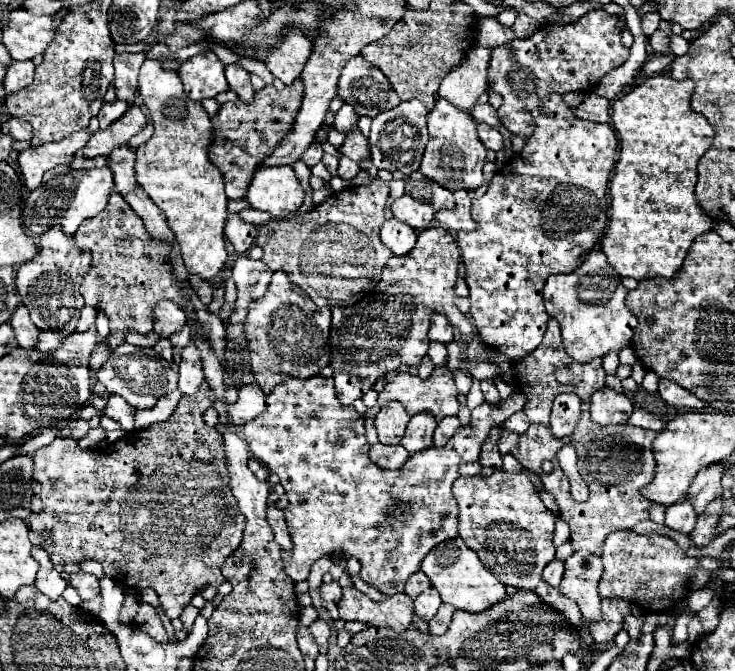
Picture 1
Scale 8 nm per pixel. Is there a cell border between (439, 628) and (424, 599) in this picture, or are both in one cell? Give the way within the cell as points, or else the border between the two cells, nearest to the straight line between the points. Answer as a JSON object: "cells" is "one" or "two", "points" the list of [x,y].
{"cells":"two","points":[[428,623],[431,621],[431,618],[433,618],[433,616],[437,613],[437,610],[442,606],[442,603]]}

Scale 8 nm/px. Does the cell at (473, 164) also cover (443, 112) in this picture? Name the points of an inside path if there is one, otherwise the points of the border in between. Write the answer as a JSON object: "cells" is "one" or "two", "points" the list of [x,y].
{"cells":"one","points":[[453,112]]}

